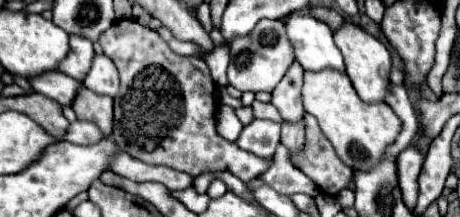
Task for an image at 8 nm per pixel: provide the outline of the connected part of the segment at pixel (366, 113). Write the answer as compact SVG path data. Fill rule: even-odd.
M326 69L318 73L306 71L302 99L306 113L318 119L322 133L332 143L340 161L356 171L368 171L380 165L386 157L386 149L396 141L396 137L402 131L400 117L386 103L384 105L364 103L358 97L356 89L352 87L350 79L334 69Z

